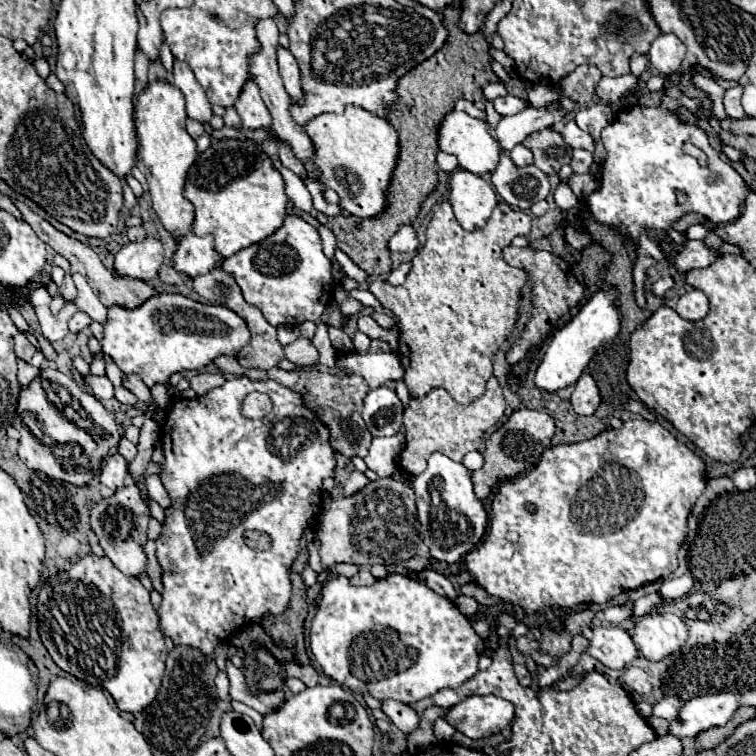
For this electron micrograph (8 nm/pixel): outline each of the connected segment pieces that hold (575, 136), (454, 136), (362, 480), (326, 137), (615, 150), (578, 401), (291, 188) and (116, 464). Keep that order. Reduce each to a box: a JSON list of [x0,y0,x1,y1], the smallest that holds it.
[[561,120,595,152],[439,110,501,174],[343,470,369,496],[303,104,399,216],[587,88,745,242],[571,372,601,416],[273,160,313,212],[99,454,127,488]]

